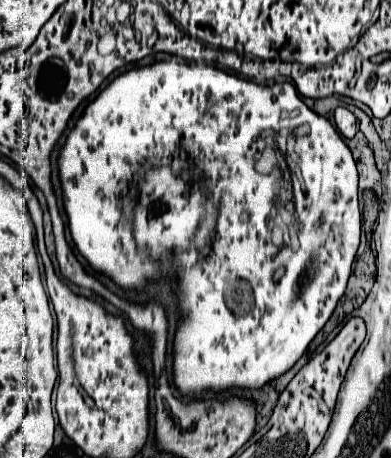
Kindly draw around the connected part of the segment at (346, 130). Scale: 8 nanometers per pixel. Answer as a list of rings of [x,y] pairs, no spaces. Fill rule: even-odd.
[[[336,108],[334,112],[334,120],[336,120],[336,128],[344,138],[354,138],[354,134],[358,132],[358,120],[356,116],[346,110],[346,108]]]

